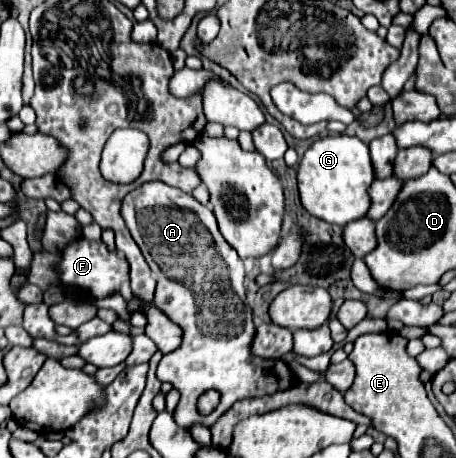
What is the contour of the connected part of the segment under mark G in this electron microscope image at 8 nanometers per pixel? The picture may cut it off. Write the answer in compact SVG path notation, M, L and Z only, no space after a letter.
M325 136L311 144L303 154L297 170L301 206L315 218L345 226L357 218L363 218L371 200L367 188L373 182L373 166L369 148L355 136Z

